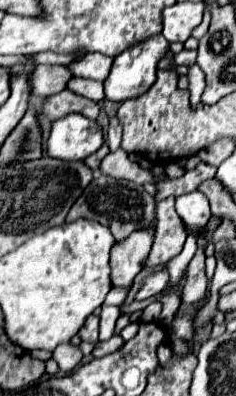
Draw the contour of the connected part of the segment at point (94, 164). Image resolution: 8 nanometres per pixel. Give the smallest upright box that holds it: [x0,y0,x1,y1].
[85,145,109,171]

